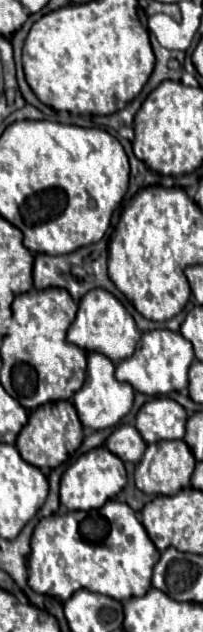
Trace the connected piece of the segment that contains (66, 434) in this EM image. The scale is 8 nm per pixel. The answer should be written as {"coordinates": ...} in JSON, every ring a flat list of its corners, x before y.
{"coordinates":[[53,401,53,403,45,403,37,409,31,411,29,415,29,423,21,429,19,437,17,437,17,449,21,453,21,457,43,469,43,467,57,467,63,461,69,459,69,455,73,455,73,451,77,451,77,447,83,441,83,425,79,421,79,415,73,407,71,401]]}

